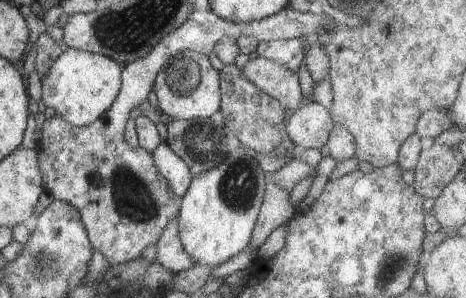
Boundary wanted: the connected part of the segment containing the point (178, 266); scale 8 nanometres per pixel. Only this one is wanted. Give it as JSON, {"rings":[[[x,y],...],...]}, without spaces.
{"rings":[[[177,218],[172,219],[167,224],[167,228],[164,229],[163,235],[156,245],[157,255],[155,261],[175,275],[192,268],[196,263],[191,256],[188,256],[181,243]]]}

